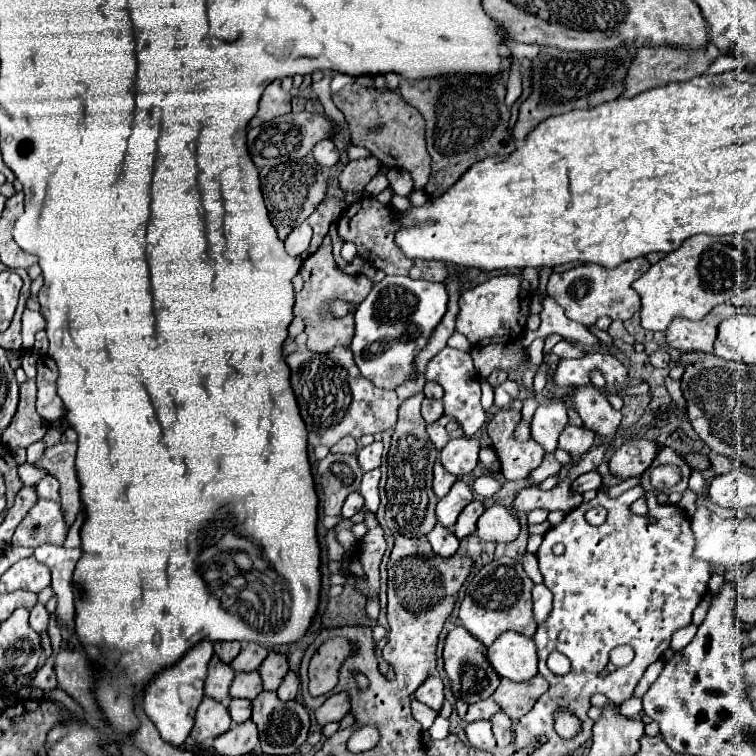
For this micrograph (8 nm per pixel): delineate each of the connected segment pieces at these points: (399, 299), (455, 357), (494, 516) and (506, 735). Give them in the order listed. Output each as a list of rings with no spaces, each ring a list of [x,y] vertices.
[[[386,275],[354,313],[356,331],[352,353],[360,373],[380,389],[396,389],[414,377],[414,359],[446,313],[448,291],[442,283],[414,281],[402,275]]]
[[[445,347],[428,363],[426,379],[436,381],[444,387],[444,399],[442,399],[444,401],[444,413],[454,417],[462,425],[466,437],[474,437],[474,433],[480,431],[482,425],[486,423],[486,411],[480,405],[480,381],[478,381],[470,353]]]
[[[492,505],[478,519],[478,537],[482,541],[508,543],[508,541],[516,539],[518,533],[520,533],[518,519],[512,515],[512,509],[506,509],[502,505]]]
[[[500,711],[490,717],[490,723],[492,723],[492,733],[496,737],[496,745],[506,747],[512,741],[512,721]]]

